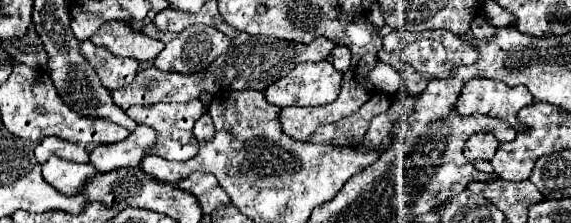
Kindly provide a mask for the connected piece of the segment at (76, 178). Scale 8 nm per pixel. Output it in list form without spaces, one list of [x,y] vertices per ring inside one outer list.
[[[49,157],[43,163],[43,179],[59,189],[59,193],[75,193],[91,173],[97,173],[89,163],[75,163],[61,157]]]

